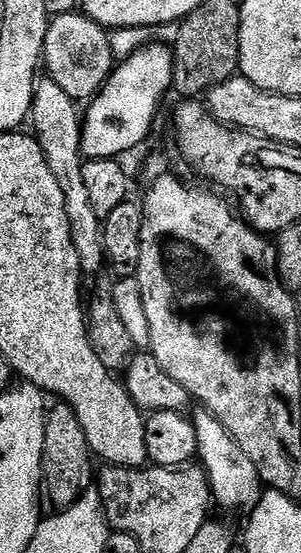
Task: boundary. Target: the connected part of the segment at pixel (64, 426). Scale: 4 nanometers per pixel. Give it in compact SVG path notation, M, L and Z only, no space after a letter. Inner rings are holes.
M56 402L56 407L46 412L47 420L45 421L45 445L43 446L43 456L41 457L41 473L39 474L39 497L44 504L47 503L51 509L60 507L68 507L73 505L73 501L77 501L84 491L88 490L90 481L93 479L93 471L91 475L91 463L93 464L93 456L91 446L89 445L89 437L85 437L85 429L81 429L81 421L77 421L77 413L69 406L68 403Z

